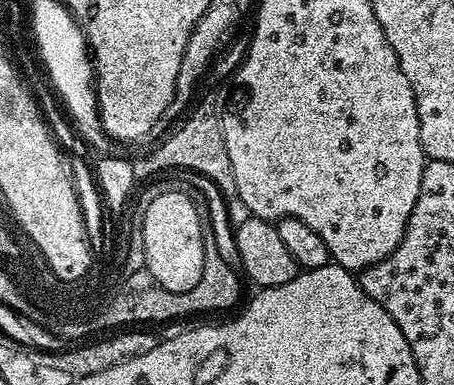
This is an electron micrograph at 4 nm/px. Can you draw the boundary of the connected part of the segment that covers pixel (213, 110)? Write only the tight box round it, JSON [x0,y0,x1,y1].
[132,86,252,229]

